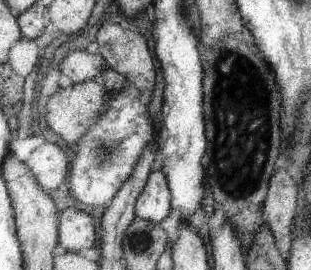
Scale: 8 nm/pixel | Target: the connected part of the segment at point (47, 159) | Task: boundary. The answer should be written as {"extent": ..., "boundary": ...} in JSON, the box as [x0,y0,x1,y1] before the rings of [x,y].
{"extent":[26,142,70,193],"boundary":[[[42,142],[26,158],[26,164],[33,169],[34,176],[42,188],[58,193],[58,186],[66,181],[70,174],[70,160],[56,143]]]}

